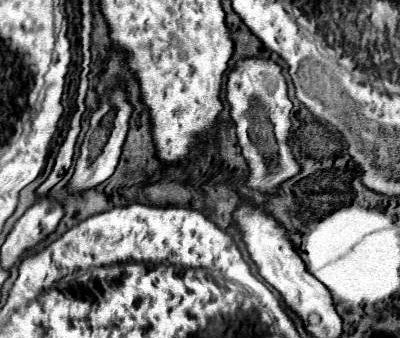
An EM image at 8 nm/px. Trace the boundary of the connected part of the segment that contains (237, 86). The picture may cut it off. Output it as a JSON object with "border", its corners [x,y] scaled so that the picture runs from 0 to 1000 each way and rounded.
{"border":[[[660,175],[595,180],[590,204],[570,222],[565,293],[580,317],[575,334],[590,364],[605,459],[625,494],[625,524],[615,547],[660,577],[690,577],[695,553],[710,536],[740,524],[755,506],[730,453],[730,435],[720,429],[730,376],[730,299],[715,281],[715,240],[700,216],[700,198],[685,180]]]}

